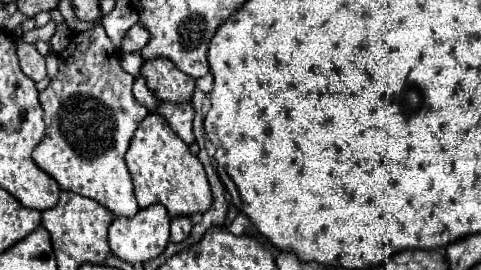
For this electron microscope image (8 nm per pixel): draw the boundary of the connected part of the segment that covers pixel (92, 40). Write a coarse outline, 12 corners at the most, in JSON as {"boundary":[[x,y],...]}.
{"boundary":[[102,26],[40,92],[32,160],[116,218],[138,212],[124,154],[148,110]]}

